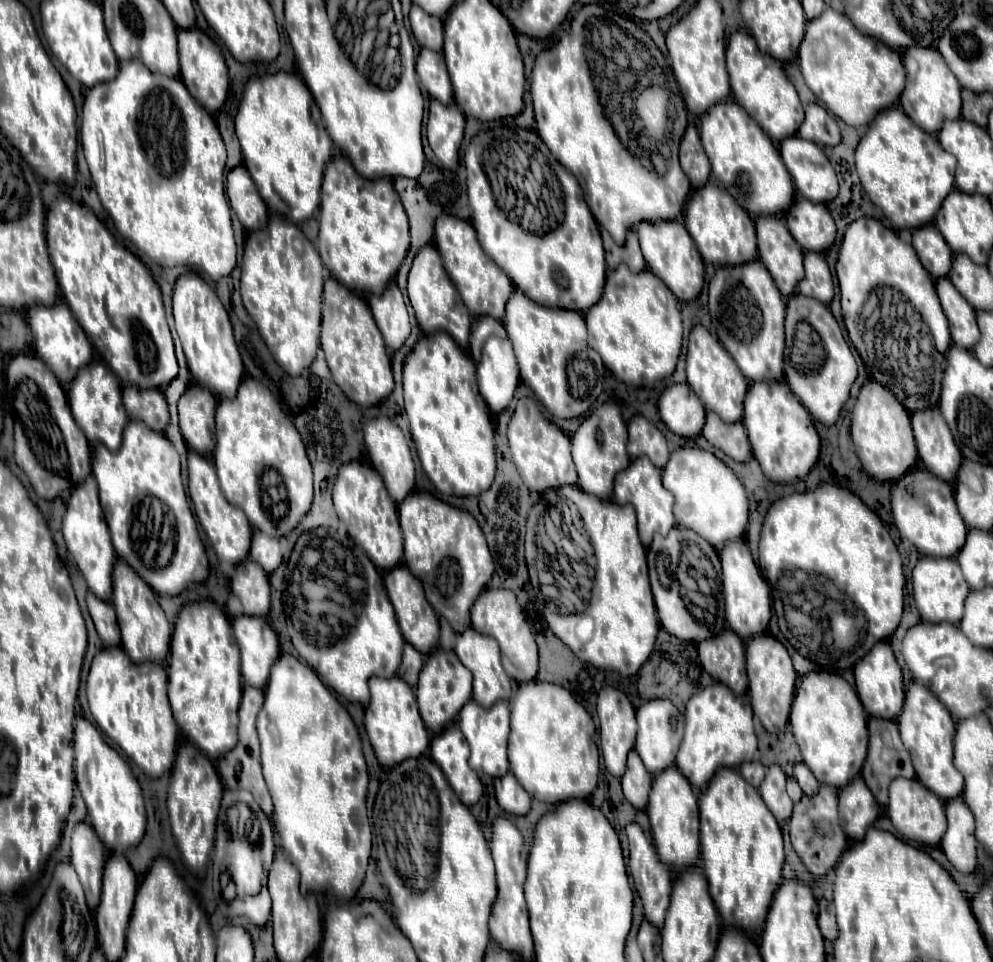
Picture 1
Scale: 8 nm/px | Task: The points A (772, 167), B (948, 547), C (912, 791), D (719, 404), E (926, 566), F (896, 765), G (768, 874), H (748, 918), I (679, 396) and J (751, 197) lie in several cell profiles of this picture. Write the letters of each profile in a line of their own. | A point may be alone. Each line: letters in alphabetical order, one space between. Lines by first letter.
A J
B
C
D
E
F
G H
I

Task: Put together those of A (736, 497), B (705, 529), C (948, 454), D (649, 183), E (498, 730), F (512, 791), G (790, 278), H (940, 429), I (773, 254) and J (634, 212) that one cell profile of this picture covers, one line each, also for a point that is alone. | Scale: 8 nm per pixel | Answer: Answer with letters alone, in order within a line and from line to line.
A B
C H
D J
E
F
G I

